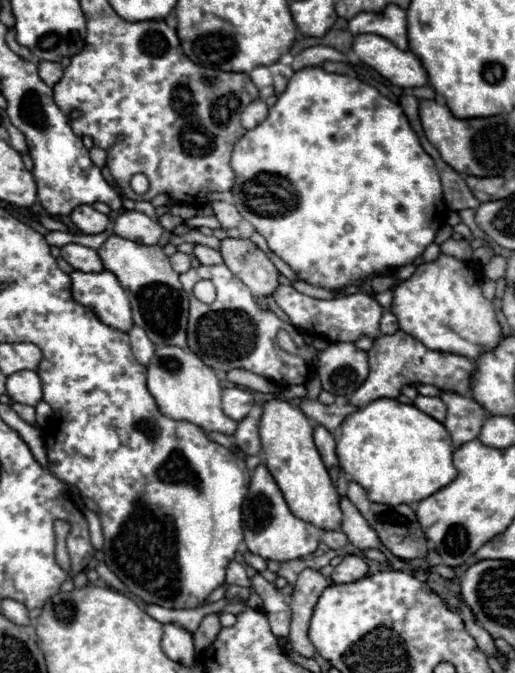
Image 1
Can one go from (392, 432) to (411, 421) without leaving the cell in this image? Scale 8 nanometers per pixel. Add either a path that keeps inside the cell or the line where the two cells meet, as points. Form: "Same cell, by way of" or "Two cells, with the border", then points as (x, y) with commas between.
Same cell, by way of (396, 417)

